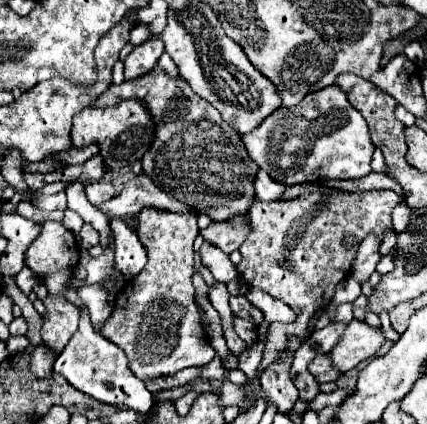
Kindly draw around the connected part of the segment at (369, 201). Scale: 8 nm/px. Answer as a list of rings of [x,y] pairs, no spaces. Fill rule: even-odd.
[[[370,190],[346,196],[322,196],[310,192],[310,196],[296,196],[294,200],[272,204],[256,200],[256,204],[252,204],[248,214],[252,230],[250,238],[246,238],[240,248],[242,262],[238,264],[238,274],[248,286],[266,290],[296,312],[292,324],[268,324],[268,340],[260,370],[272,364],[272,360],[280,360],[290,334],[300,338],[308,336],[310,318],[322,306],[330,304],[336,284],[350,274],[360,242],[368,232],[382,238],[384,232],[392,228],[392,208],[402,201],[403,198],[392,190]],[[282,260],[288,260],[292,270],[284,270],[280,266]]]

